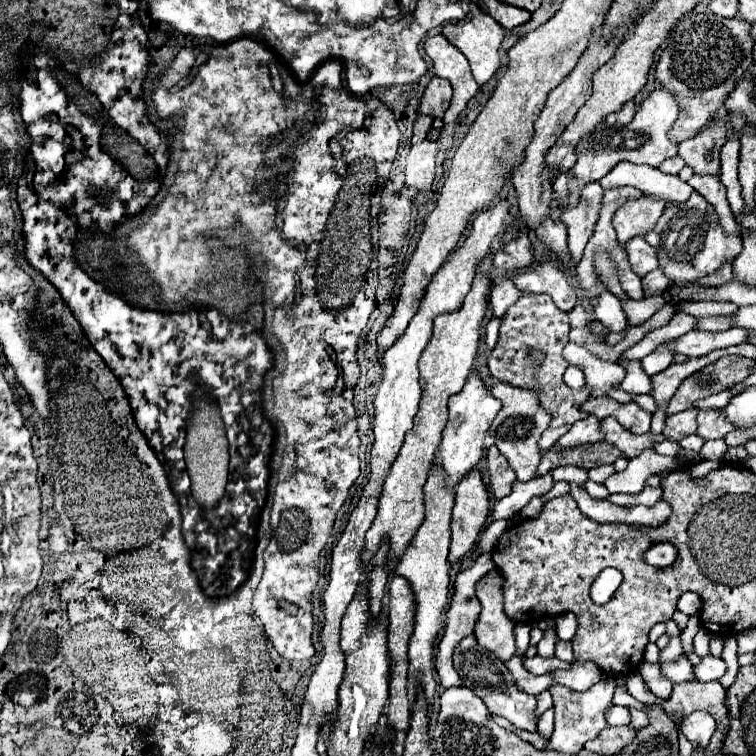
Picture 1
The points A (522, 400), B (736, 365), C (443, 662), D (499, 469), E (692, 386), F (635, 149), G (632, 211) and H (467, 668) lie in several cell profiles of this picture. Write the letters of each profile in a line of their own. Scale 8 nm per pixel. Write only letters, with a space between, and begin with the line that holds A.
A
B E
C
D
F
G
H

